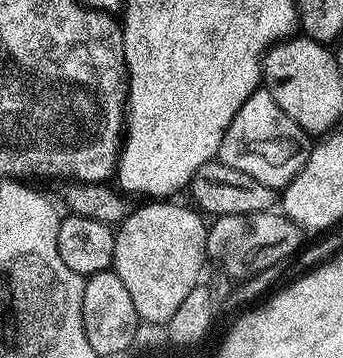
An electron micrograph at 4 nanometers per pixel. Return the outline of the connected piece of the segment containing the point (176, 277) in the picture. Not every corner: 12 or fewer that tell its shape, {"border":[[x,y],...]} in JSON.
{"border":[[152,199],[114,233],[112,269],[141,322],[201,280],[205,222]]}

